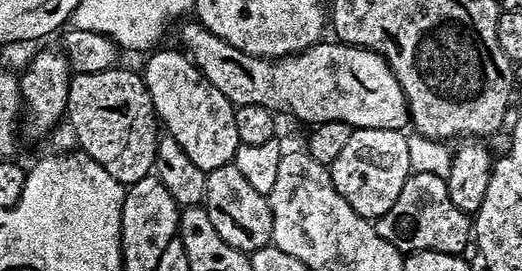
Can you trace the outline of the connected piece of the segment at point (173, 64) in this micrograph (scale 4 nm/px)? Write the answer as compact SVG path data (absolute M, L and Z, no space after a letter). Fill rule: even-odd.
M185 51L149 53L146 69L141 69L140 75L148 86L148 94L152 98L154 115L158 117L161 127L176 142L180 142L180 150L196 162L205 173L216 170L220 166L233 161L238 149L236 134L235 105L230 103L208 78L194 65L193 60Z

